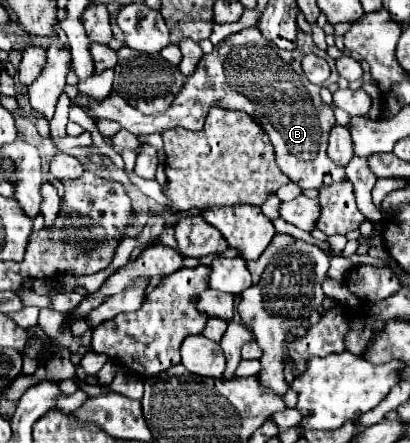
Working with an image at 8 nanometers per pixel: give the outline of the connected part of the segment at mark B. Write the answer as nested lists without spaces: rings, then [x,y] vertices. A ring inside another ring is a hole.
[[[298,29],[296,35],[296,47],[294,51],[282,51],[272,45],[240,45],[244,43],[240,37],[242,33],[234,33],[230,39],[226,39],[220,47],[214,47],[210,55],[202,55],[198,61],[198,67],[194,75],[190,75],[182,87],[182,91],[176,95],[174,103],[168,111],[156,113],[154,119],[150,115],[142,115],[134,107],[126,103],[118,93],[110,93],[104,101],[96,103],[88,97],[78,95],[74,99],[76,105],[88,105],[92,109],[92,115],[96,119],[114,119],[124,129],[128,129],[134,135],[150,135],[160,133],[164,129],[172,127],[184,127],[184,129],[202,129],[206,113],[212,105],[224,107],[224,109],[238,109],[254,117],[262,129],[268,133],[274,151],[276,151],[276,163],[302,189],[318,189],[322,185],[330,185],[334,181],[344,181],[346,173],[342,165],[336,165],[326,155],[328,145],[328,133],[330,127],[336,123],[332,107],[324,105],[320,99],[320,85],[314,85],[306,79],[302,71],[302,57],[308,53],[314,53],[318,57],[324,57],[332,61],[326,51],[320,51],[312,37]]]

